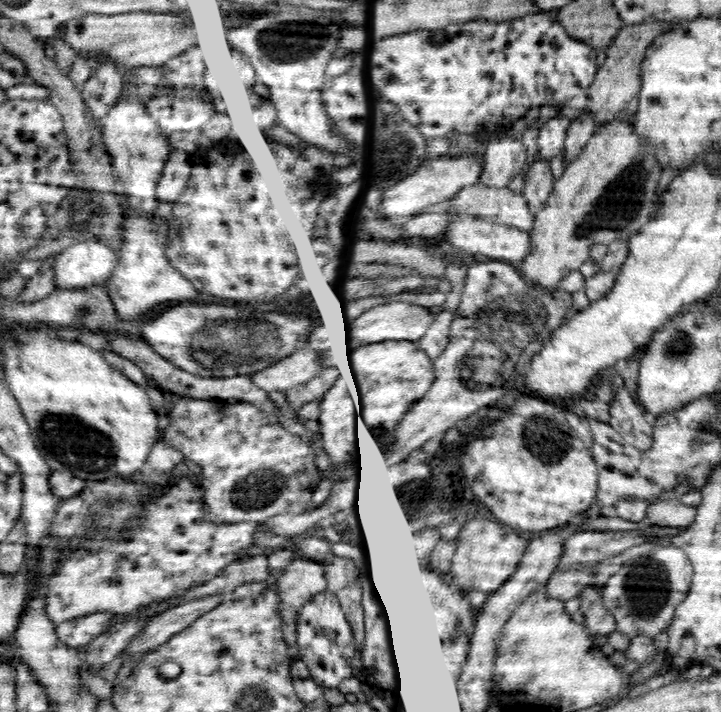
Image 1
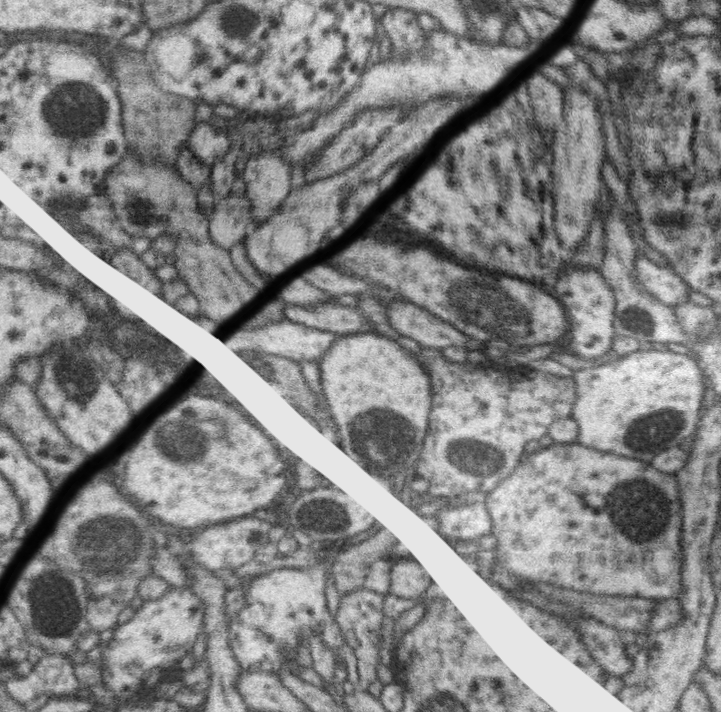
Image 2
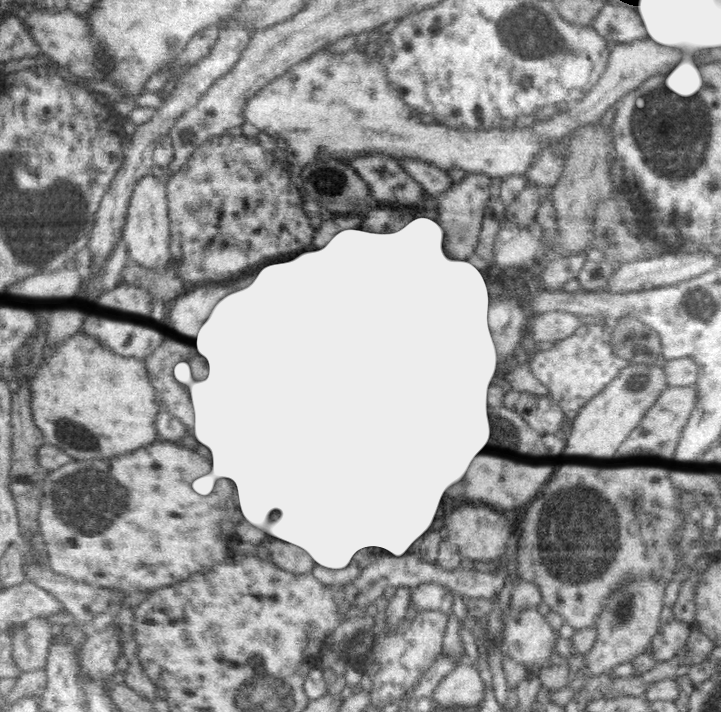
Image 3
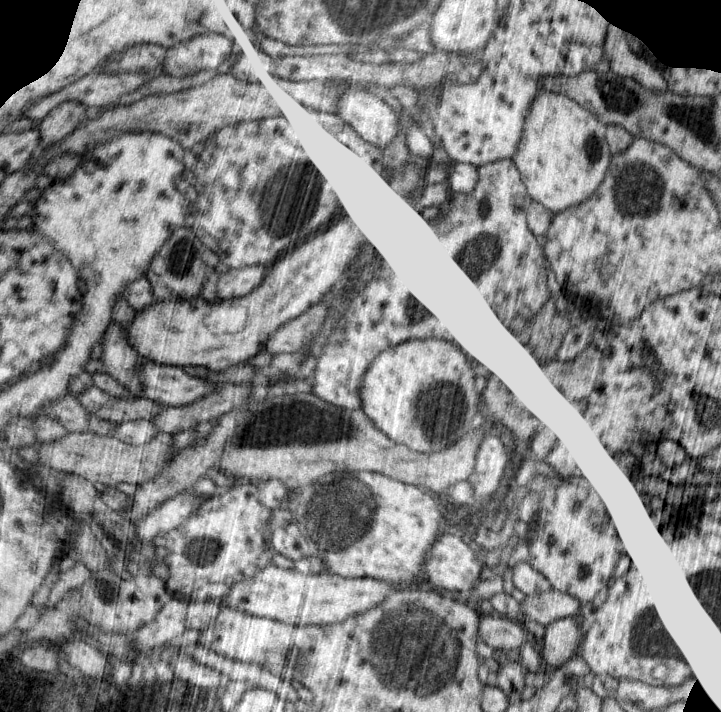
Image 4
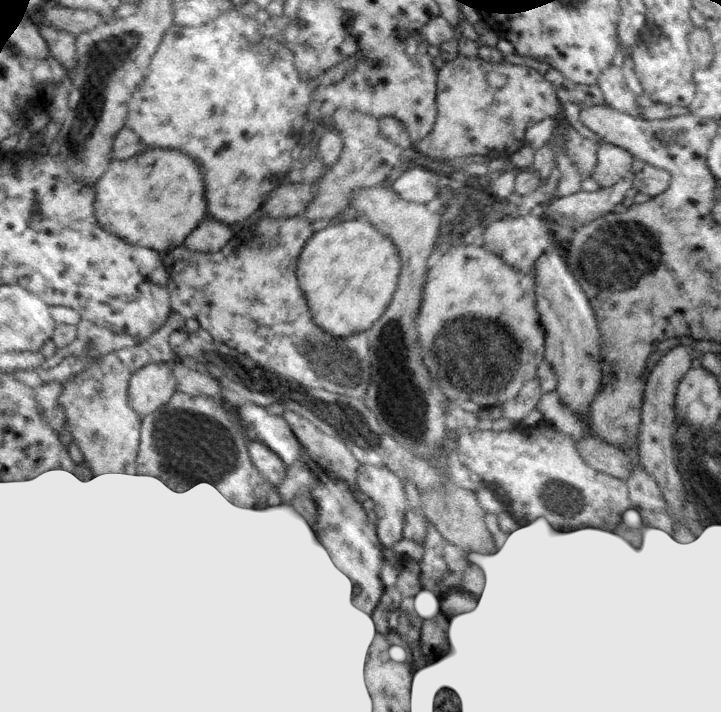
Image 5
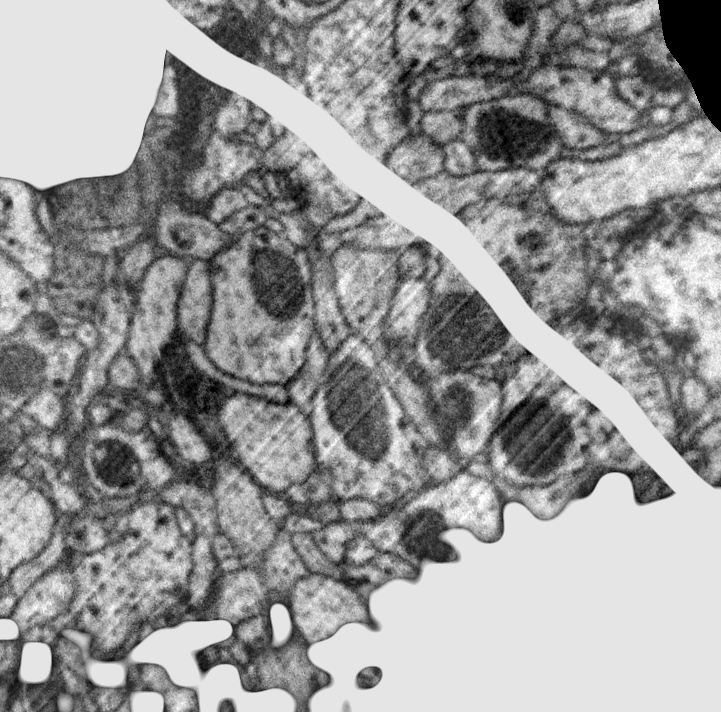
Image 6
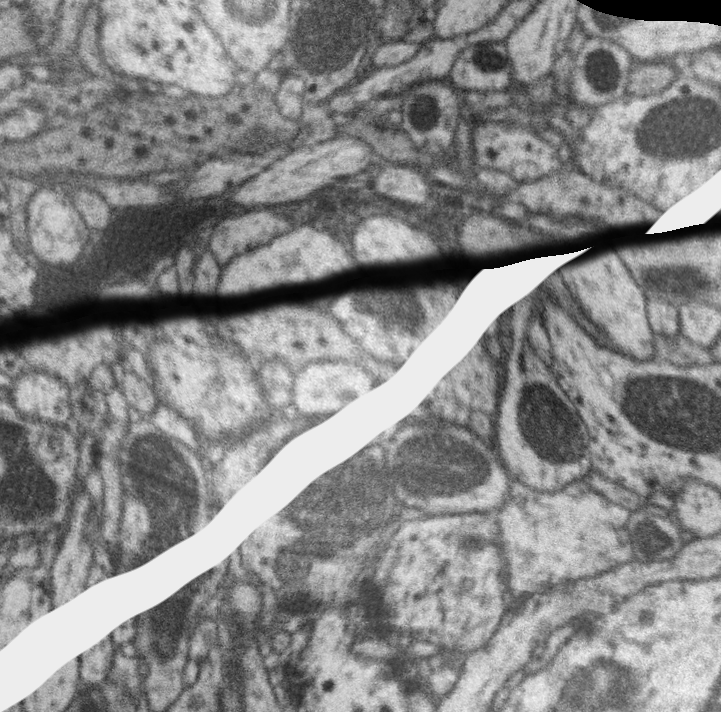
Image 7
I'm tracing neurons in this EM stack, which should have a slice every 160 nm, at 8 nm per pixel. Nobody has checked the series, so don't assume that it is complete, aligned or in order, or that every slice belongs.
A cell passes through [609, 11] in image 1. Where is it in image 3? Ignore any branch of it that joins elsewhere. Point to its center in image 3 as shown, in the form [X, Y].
[577, 2]

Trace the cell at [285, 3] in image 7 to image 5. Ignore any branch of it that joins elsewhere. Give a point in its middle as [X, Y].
[659, 265]

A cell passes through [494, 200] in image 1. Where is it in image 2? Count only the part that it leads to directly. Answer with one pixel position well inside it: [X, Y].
[229, 221]

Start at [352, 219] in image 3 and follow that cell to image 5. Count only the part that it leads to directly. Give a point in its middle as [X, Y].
[273, 467]

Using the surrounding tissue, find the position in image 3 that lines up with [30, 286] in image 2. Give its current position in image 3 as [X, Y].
[709, 295]

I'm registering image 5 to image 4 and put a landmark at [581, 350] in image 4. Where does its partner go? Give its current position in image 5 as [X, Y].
[343, 138]

